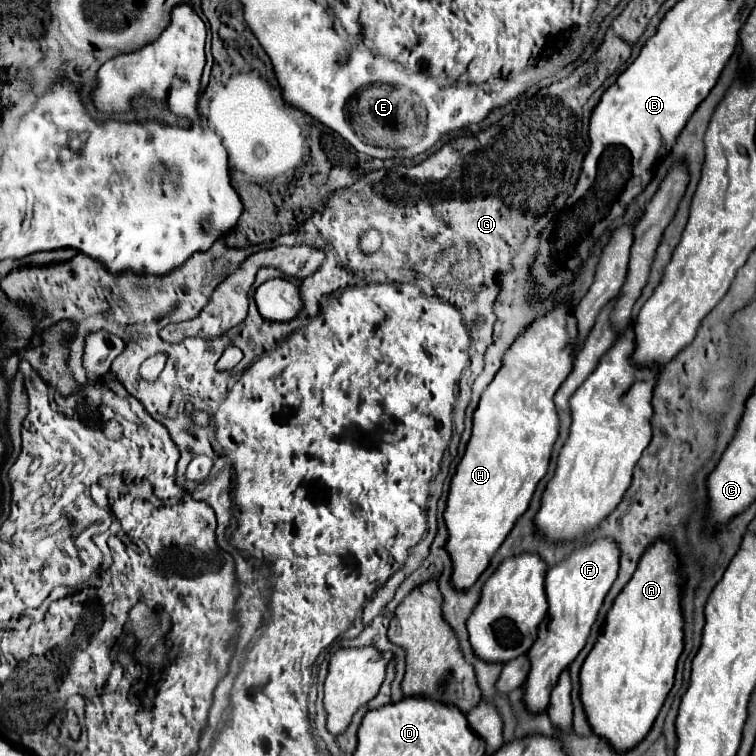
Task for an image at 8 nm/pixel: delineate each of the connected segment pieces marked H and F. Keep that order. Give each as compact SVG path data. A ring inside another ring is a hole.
M568 303L536 317L504 353L500 371L480 397L472 437L452 479L444 513L456 589L474 585L516 519L528 509L536 485L548 471L552 447L560 433L558 409L552 397L572 371L578 343L576 327L578 321Z
M598 537L548 569L546 595L550 607L538 627L538 639L528 651L528 657L532 657L532 669L528 673L528 681L524 683L524 703L528 711L542 713L548 707L548 693L552 691L552 685L556 685L556 677L560 677L562 669L568 667L586 645L590 627L596 621L602 601L618 575L618 561L618 543L612 537Z

